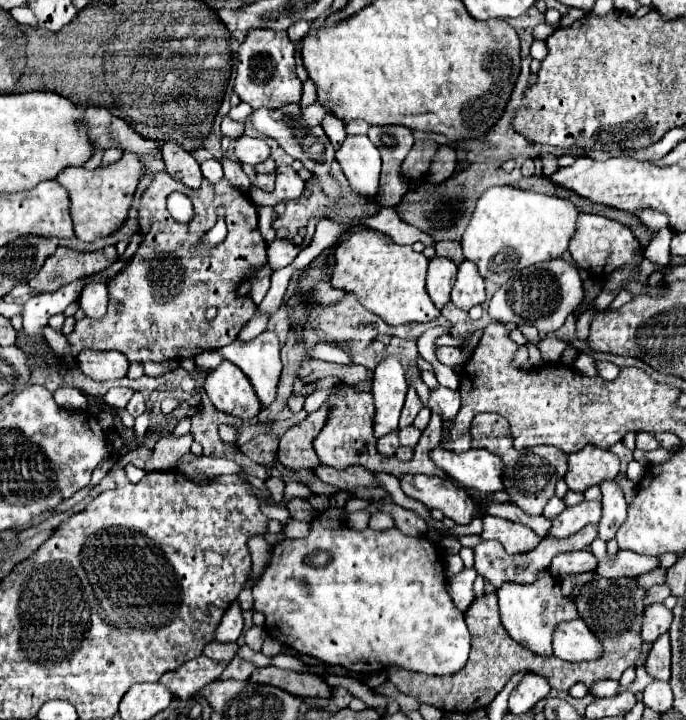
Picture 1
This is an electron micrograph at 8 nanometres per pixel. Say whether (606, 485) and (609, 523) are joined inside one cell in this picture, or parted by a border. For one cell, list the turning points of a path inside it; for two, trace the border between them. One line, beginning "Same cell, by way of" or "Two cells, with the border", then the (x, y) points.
Same cell, by way of (610, 504)

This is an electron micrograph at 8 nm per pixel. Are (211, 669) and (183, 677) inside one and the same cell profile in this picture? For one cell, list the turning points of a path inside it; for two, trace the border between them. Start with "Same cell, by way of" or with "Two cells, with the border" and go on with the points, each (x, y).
Same cell, by way of (199, 681)

